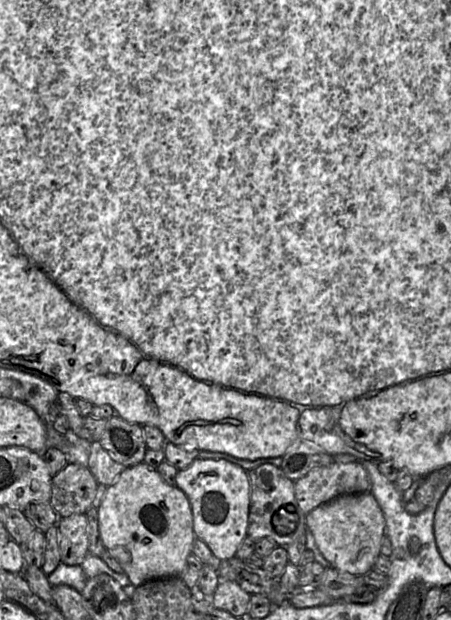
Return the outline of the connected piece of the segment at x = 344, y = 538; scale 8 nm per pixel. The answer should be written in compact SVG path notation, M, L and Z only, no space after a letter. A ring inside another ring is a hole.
M371 492L338 496L306 514L305 523L331 567L356 576L372 570L386 535L383 513Z

